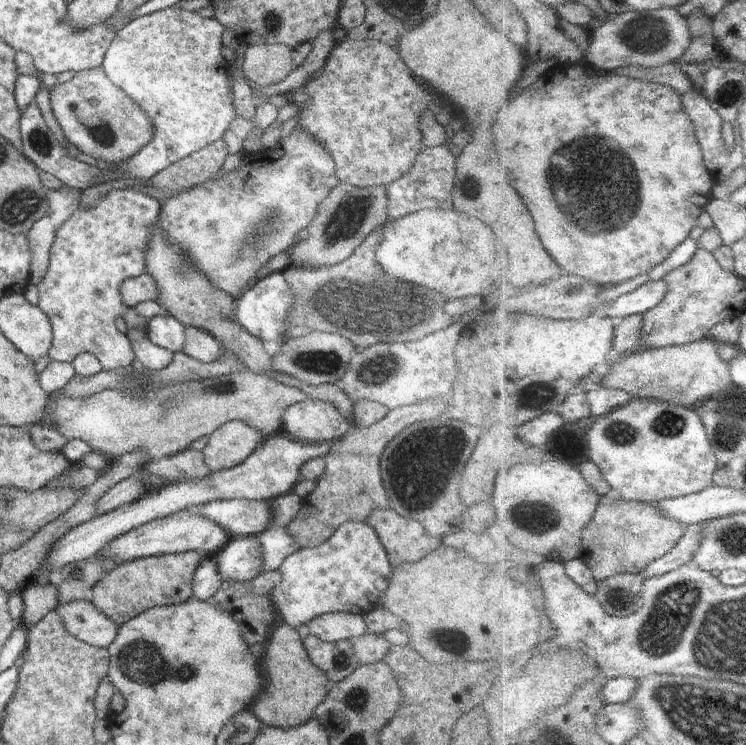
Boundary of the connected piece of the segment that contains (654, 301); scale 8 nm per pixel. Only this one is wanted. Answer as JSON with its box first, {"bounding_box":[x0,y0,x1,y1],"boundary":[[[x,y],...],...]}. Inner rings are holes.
{"bounding_box":[610,279,669,316],"boundary":[[[666,279],[654,280],[638,290],[634,294],[624,294],[610,310],[614,316],[632,316],[632,314],[646,314],[649,310],[656,308],[669,291],[669,284]]]}

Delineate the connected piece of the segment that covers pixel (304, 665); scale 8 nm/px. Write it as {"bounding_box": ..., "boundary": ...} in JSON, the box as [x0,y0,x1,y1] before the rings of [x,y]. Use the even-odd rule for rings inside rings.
{"bounding_box":[249,622,332,729],"boundary":[[[282,622],[272,626],[265,655],[260,662],[264,688],[249,708],[257,719],[264,725],[289,729],[312,718],[315,708],[328,696],[332,682],[310,660],[297,630]]]}

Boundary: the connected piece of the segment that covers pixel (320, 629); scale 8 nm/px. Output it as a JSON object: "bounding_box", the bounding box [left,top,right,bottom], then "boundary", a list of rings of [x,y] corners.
{"bounding_box":[307,612,368,643],"boundary":[[[349,612],[326,613],[313,618],[307,626],[310,635],[327,643],[350,640],[368,632],[362,615]]]}

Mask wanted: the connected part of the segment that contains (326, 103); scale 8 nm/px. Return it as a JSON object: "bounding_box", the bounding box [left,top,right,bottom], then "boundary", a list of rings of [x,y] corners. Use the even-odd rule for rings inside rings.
{"bounding_box":[298,37,444,189],"boundary":[[[346,37],[343,41],[335,43],[325,65],[314,75],[314,78],[310,78],[310,80],[306,82],[303,91],[308,94],[310,99],[309,103],[301,104],[302,108],[300,108],[298,114],[300,117],[298,126],[304,128],[305,131],[308,131],[332,155],[336,170],[338,171],[338,179],[340,183],[352,185],[353,187],[361,189],[388,186],[392,181],[404,176],[404,173],[408,172],[408,169],[413,165],[415,156],[424,149],[421,141],[421,134],[417,127],[419,114],[424,109],[428,109],[428,106],[432,103],[444,103],[439,96],[430,94],[430,90],[431,89],[426,90],[416,78],[410,76],[406,64],[400,60],[400,56],[396,54],[396,51],[393,48],[388,48],[383,42],[372,39],[355,41]]]}

